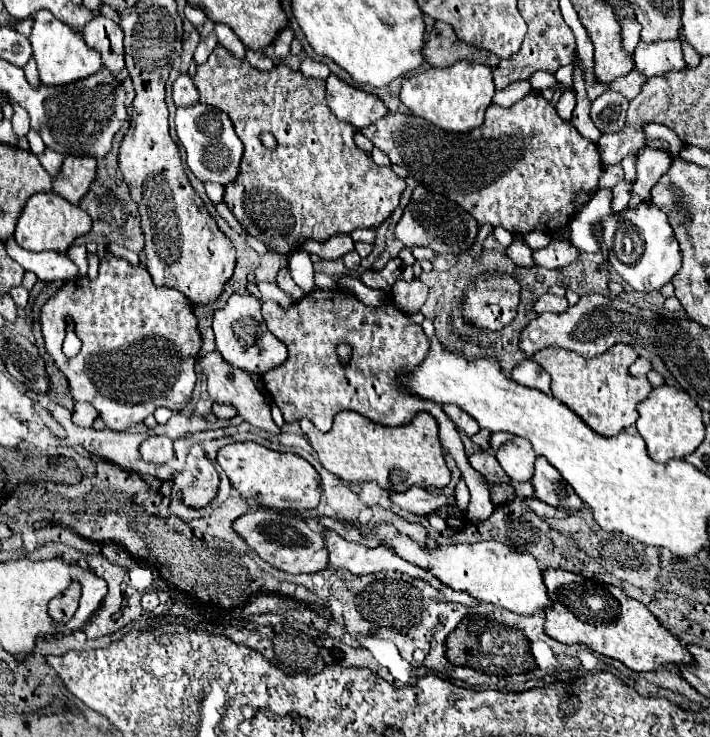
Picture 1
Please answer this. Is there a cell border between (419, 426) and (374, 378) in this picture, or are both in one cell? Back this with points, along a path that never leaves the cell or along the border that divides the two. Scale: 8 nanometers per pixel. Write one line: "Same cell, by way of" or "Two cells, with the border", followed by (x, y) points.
Two cells, with the border (379, 424), (390, 427), (409, 424), (419, 412), (429, 412), (437, 421), (438, 437), (441, 444)

